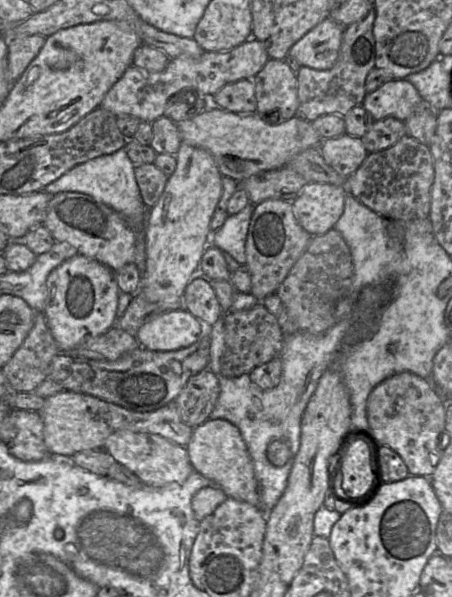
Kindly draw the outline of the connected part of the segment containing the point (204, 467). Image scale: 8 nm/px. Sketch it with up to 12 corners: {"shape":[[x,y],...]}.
{"shape":[[224,419],[194,429],[194,471],[228,497],[262,508],[252,459]]}

